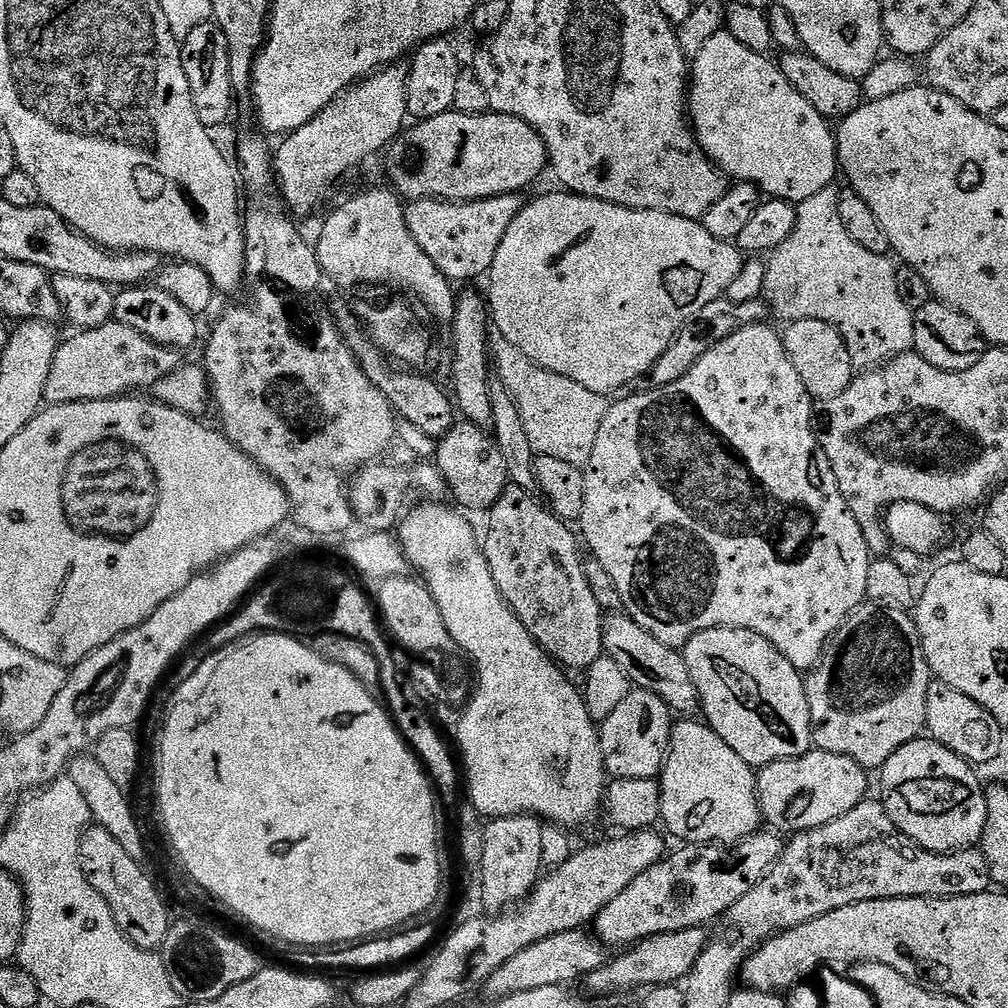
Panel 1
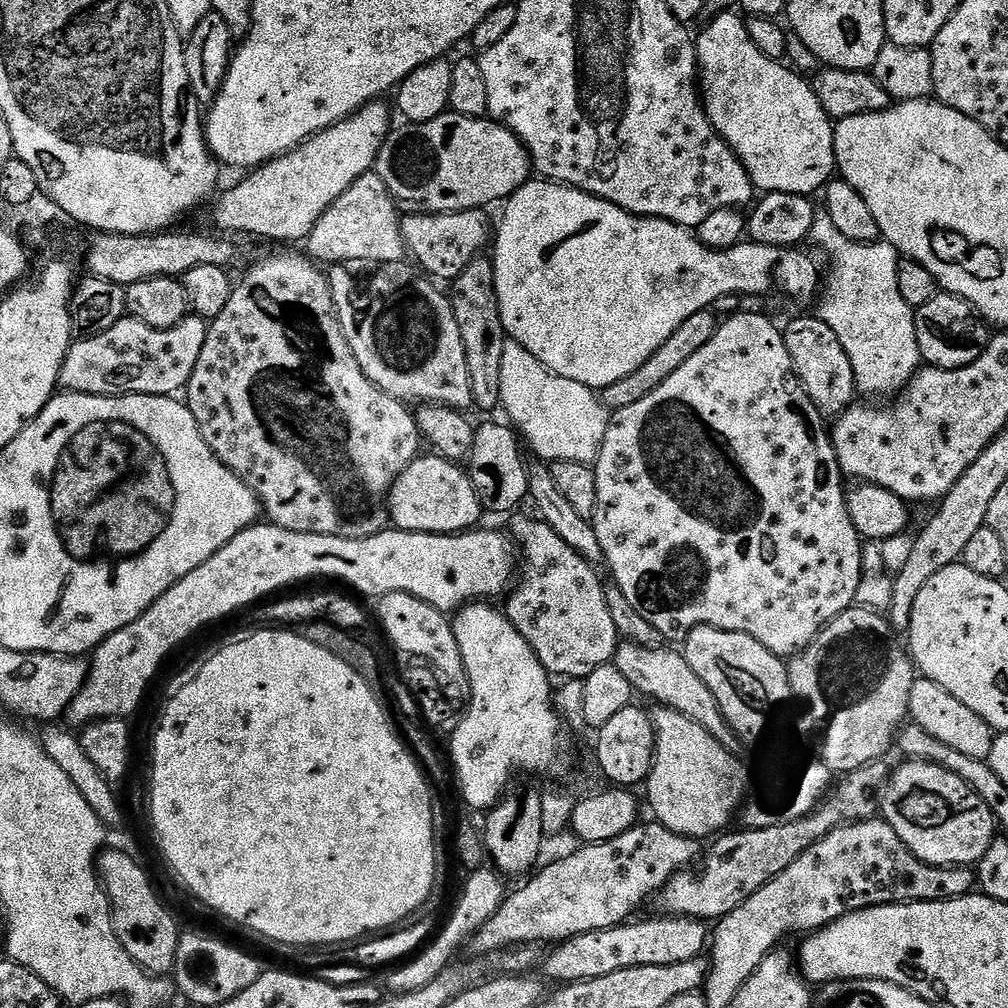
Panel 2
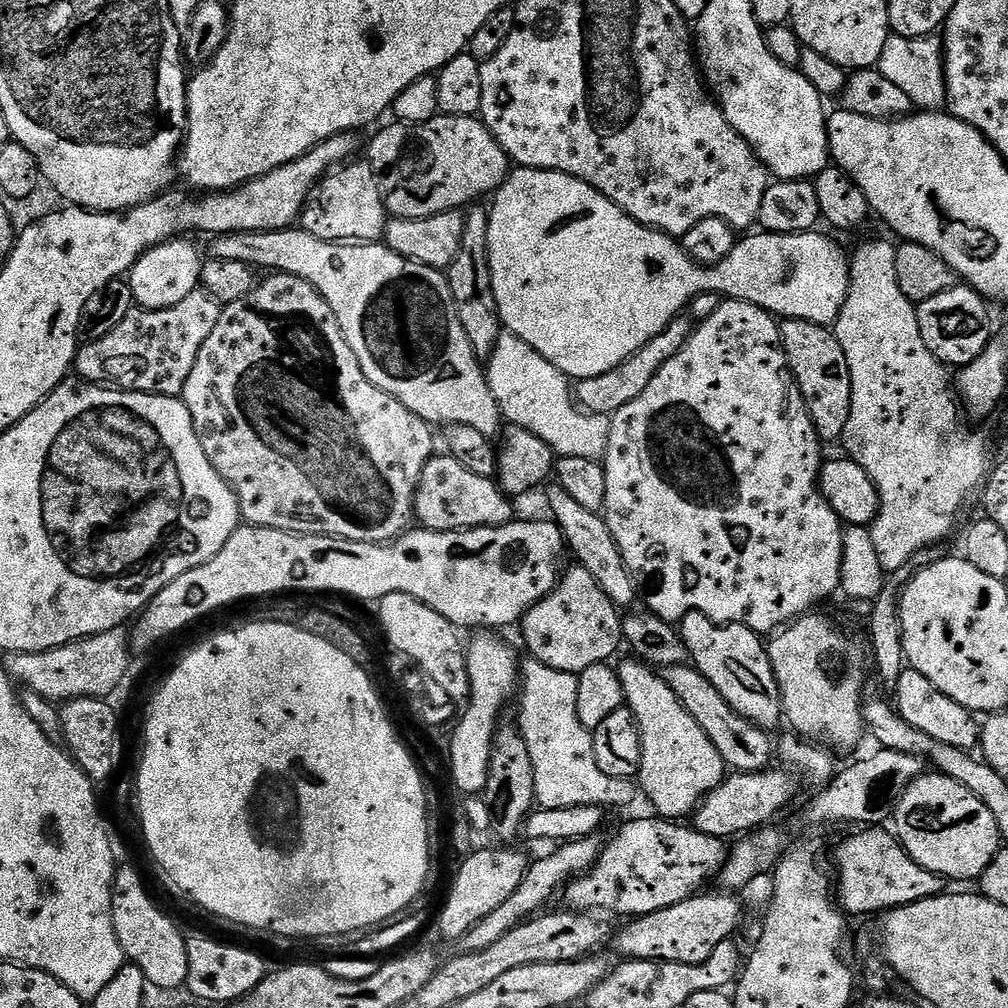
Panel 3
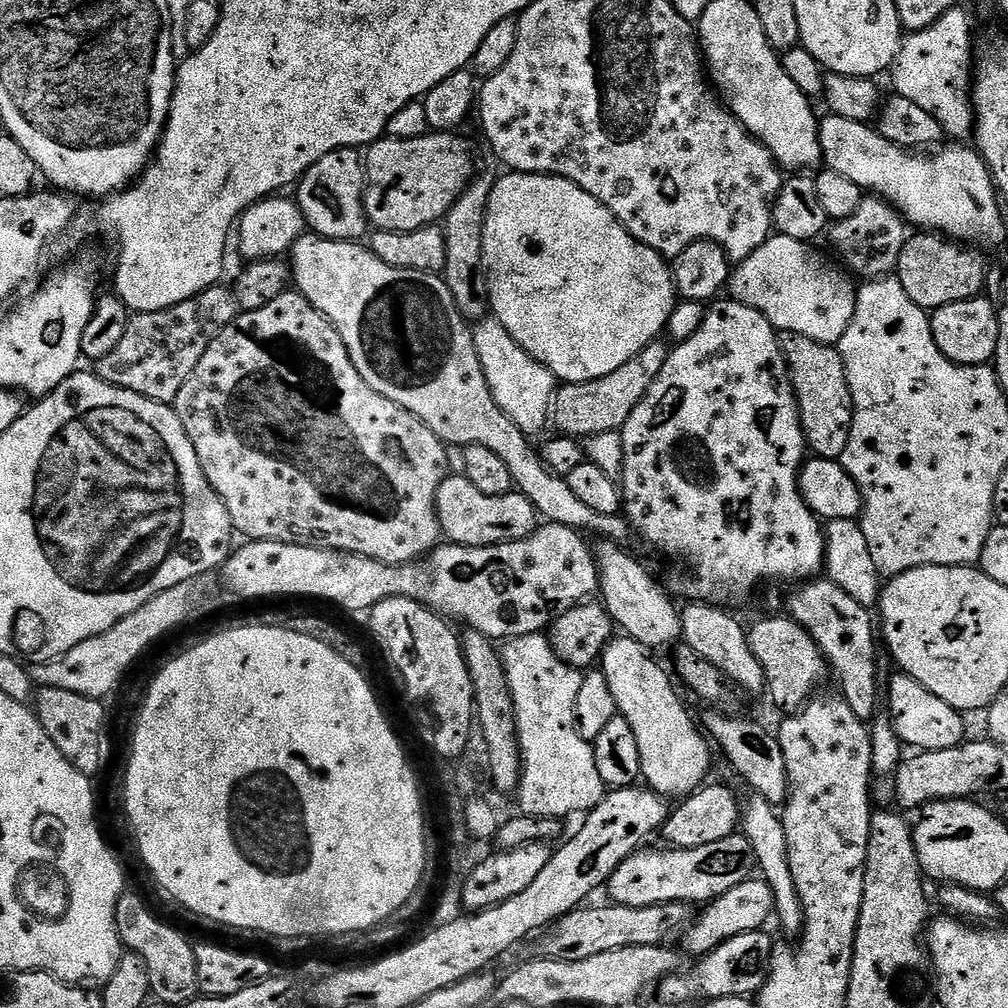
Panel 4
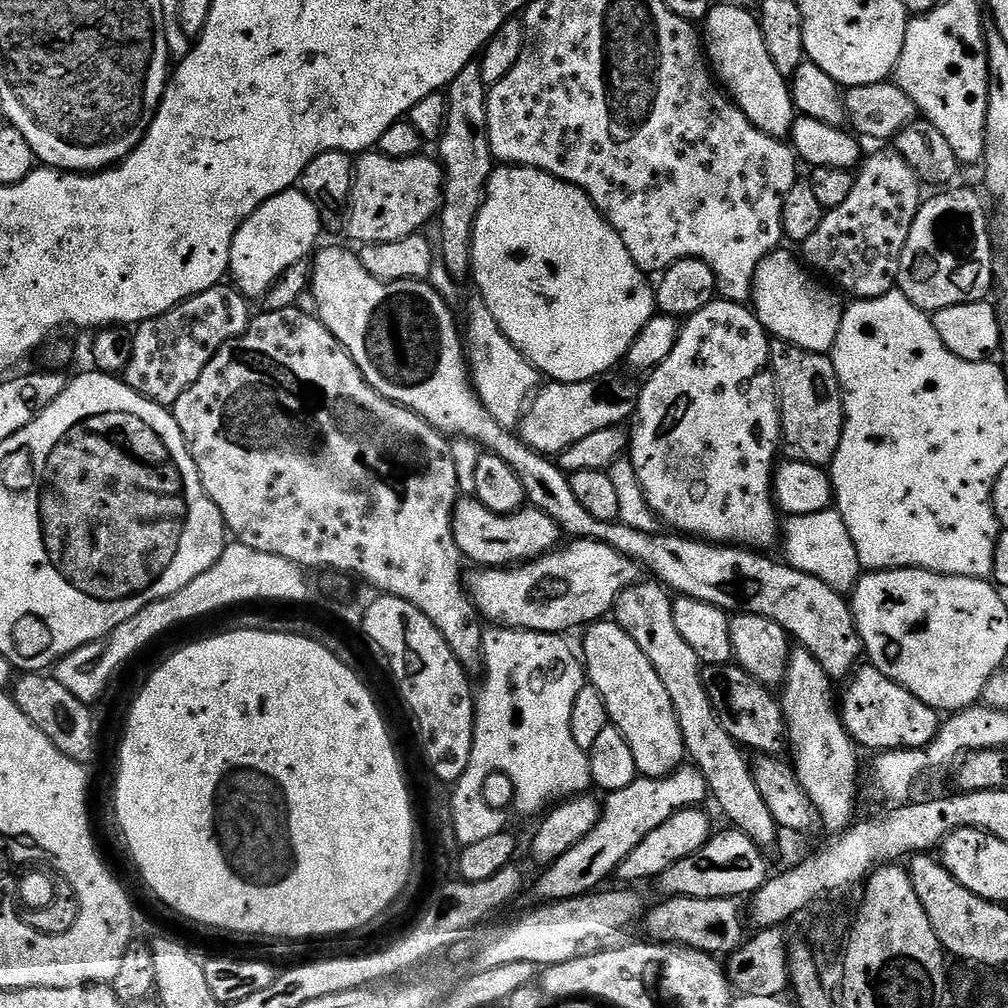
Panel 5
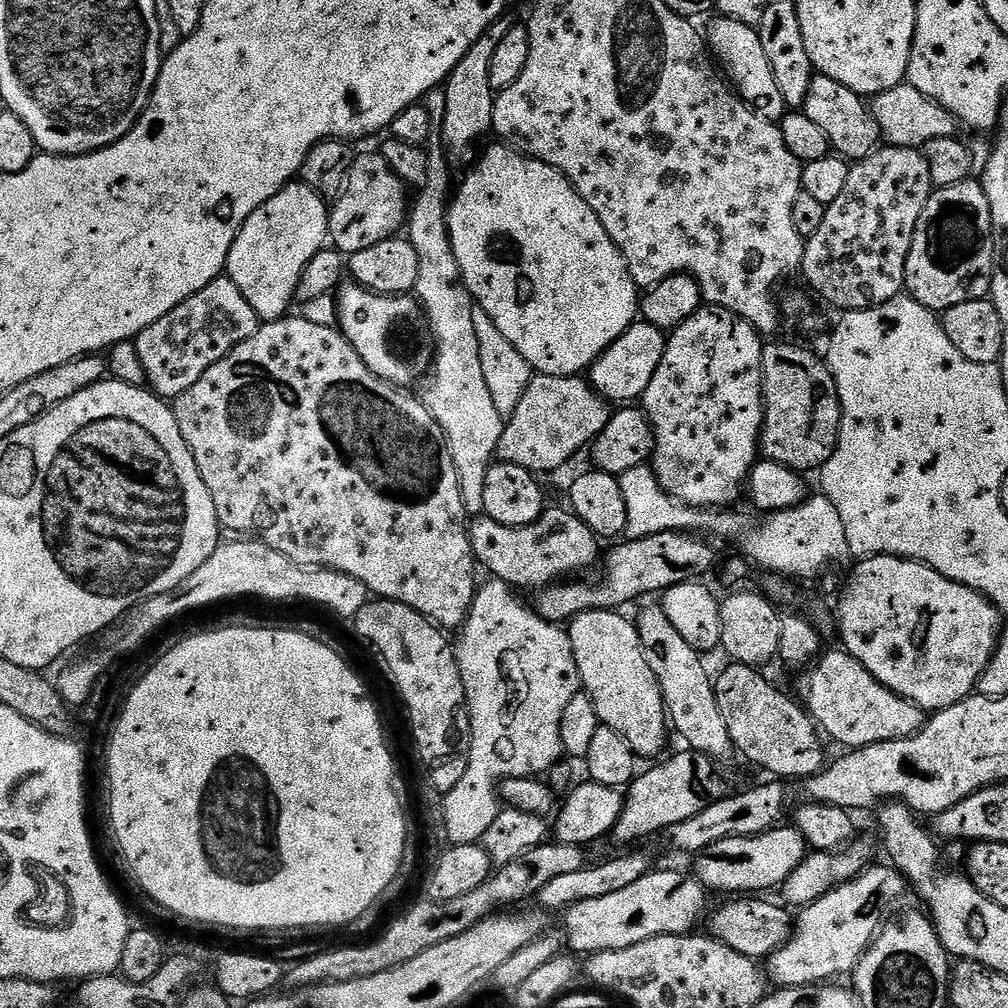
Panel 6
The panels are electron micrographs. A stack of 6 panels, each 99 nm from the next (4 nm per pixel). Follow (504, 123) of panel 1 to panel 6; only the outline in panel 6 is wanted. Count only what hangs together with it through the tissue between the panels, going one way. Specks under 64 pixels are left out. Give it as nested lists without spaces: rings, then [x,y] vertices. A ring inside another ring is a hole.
[[[379,151],[364,152],[353,159],[348,171],[348,182],[344,191],[335,197],[328,213],[328,235],[337,252],[341,254],[355,254],[373,248],[378,242],[393,239],[396,232],[405,227],[410,215],[410,192],[405,181],[401,180],[396,169],[391,168],[387,158]]]

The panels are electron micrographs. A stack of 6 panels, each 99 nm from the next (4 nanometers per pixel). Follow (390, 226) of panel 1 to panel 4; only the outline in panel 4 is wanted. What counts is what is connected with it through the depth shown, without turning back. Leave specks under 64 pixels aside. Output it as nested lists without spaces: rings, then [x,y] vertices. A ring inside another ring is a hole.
[[[339,148],[318,158],[318,162],[314,162],[314,166],[310,166],[310,170],[300,177],[294,196],[304,215],[305,225],[315,235],[324,236],[327,240],[351,240],[353,242],[363,241],[369,235],[368,215],[364,213],[364,162],[365,157],[357,149]]]

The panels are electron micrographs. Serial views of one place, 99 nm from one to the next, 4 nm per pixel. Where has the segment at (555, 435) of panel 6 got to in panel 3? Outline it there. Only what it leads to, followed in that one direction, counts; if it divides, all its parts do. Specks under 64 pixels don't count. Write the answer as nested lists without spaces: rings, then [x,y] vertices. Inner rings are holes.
[[[687,315],[677,316],[675,320],[668,323],[666,330],[662,330],[662,334],[646,342],[646,346],[639,348],[630,358],[626,358],[626,362],[622,362],[614,370],[598,378],[579,381],[574,388],[574,399],[577,405],[593,416],[611,417],[613,412],[622,410],[622,406],[634,402],[634,398],[638,398],[638,394],[642,394],[642,390],[646,390],[646,386],[654,382],[654,374],[658,374],[658,370],[662,370],[662,366],[666,366],[666,362],[670,362],[670,358],[674,358],[674,354],[682,350],[682,346],[692,336],[693,331],[693,321]]]

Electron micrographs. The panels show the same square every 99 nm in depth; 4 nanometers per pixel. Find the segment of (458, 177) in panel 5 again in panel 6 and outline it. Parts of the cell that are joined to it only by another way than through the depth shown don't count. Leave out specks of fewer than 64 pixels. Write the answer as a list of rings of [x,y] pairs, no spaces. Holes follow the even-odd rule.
[[[501,18],[466,50],[466,58],[454,66],[454,70],[448,76],[442,91],[446,94],[446,110],[444,121],[440,125],[444,149],[448,151],[448,159],[453,165],[464,164],[468,166],[477,159],[476,143],[492,132],[492,119],[494,118],[494,106],[496,96],[490,82],[490,62],[494,59],[494,50],[498,50],[498,42],[506,38],[506,34],[514,27],[513,21],[508,18]]]

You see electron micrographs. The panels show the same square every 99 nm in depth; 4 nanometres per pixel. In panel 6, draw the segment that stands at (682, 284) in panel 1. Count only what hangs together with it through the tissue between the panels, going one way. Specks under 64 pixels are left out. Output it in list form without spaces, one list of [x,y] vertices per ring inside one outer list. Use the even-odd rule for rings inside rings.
[[[496,142],[493,148],[483,149],[482,155],[467,169],[464,181],[459,181],[454,195],[448,205],[448,233],[454,250],[454,258],[458,262],[460,278],[464,282],[468,295],[502,330],[503,336],[510,341],[510,346],[526,358],[526,362],[539,375],[542,376],[580,376],[584,371],[591,369],[594,361],[606,351],[631,324],[637,323],[638,313],[642,308],[642,300],[638,295],[638,289],[634,278],[630,274],[624,255],[618,250],[618,246],[606,234],[606,226],[598,222],[598,214],[590,210],[590,206],[578,194],[578,190],[564,177],[560,169],[550,166],[541,160],[533,160],[527,154],[521,154],[517,149],[503,143]]]

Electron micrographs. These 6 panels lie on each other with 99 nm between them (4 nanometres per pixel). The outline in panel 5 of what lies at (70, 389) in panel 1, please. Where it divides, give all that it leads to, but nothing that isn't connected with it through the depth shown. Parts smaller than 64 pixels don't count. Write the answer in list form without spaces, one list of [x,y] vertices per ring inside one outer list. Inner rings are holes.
[[[221,282],[216,285],[215,288],[200,292],[196,296],[192,296],[189,300],[184,300],[178,306],[174,306],[170,310],[166,310],[166,314],[162,314],[158,318],[150,318],[149,320],[143,320],[141,324],[135,325],[132,332],[132,353],[130,354],[130,362],[124,367],[122,373],[122,379],[124,383],[129,384],[135,392],[142,394],[147,400],[153,400],[156,404],[163,404],[165,406],[175,406],[178,402],[178,398],[182,398],[182,394],[190,386],[194,386],[194,382],[198,382],[198,378],[202,374],[202,370],[207,366],[209,362],[214,358],[214,354],[220,349],[226,342],[230,342],[236,336],[241,336],[244,331],[247,330],[250,323],[250,311],[248,312],[249,301],[240,292],[238,287],[230,286],[227,288],[227,283]]]

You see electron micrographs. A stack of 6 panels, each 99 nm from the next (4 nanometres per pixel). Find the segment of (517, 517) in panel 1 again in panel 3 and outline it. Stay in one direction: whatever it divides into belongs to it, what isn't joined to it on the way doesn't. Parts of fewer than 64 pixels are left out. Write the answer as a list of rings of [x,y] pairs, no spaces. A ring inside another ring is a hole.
[[[572,566],[572,569],[565,571],[561,575],[560,581],[556,584],[556,589],[538,602],[529,612],[524,615],[522,629],[524,628],[524,644],[528,647],[527,655],[531,659],[542,662],[542,666],[548,666],[550,670],[562,672],[575,672],[579,674],[582,670],[590,666],[607,664],[613,658],[619,648],[622,648],[622,637],[624,626],[622,623],[621,613],[618,611],[616,604],[594,582],[594,577],[590,570],[579,566]]]

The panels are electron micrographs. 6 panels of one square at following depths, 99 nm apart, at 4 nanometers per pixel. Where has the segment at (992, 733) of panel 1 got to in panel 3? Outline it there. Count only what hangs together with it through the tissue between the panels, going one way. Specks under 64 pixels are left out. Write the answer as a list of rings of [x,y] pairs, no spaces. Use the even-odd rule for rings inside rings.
[[[910,666],[905,667],[898,678],[897,690],[894,695],[894,708],[902,719],[905,719],[914,730],[936,738],[938,742],[946,742],[946,746],[972,750],[980,742],[980,724],[977,717],[969,710],[958,706],[954,698],[946,698],[942,690],[938,690],[930,682],[930,678],[922,678],[918,670]]]

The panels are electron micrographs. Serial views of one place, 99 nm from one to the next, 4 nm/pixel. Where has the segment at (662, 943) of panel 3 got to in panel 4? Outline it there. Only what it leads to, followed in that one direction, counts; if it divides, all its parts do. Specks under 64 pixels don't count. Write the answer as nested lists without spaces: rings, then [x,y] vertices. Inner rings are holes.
[[[749,878],[738,886],[726,890],[726,894],[722,894],[717,900],[703,905],[699,912],[700,917],[697,920],[695,917],[682,932],[685,950],[693,952],[693,957],[696,958],[707,956],[709,952],[722,946],[722,942],[738,934],[761,931],[765,927],[764,923],[767,922],[768,916],[770,920],[774,912],[772,891],[763,878]]]

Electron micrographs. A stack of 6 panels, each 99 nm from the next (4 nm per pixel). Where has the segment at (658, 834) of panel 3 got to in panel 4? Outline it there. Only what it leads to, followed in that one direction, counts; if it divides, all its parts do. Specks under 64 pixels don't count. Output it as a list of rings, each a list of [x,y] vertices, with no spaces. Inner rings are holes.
[[[733,834],[722,838],[722,842],[697,848],[648,847],[632,852],[608,879],[606,892],[612,895],[611,903],[631,908],[670,902],[703,906],[749,879],[754,872],[752,847],[743,834]]]

